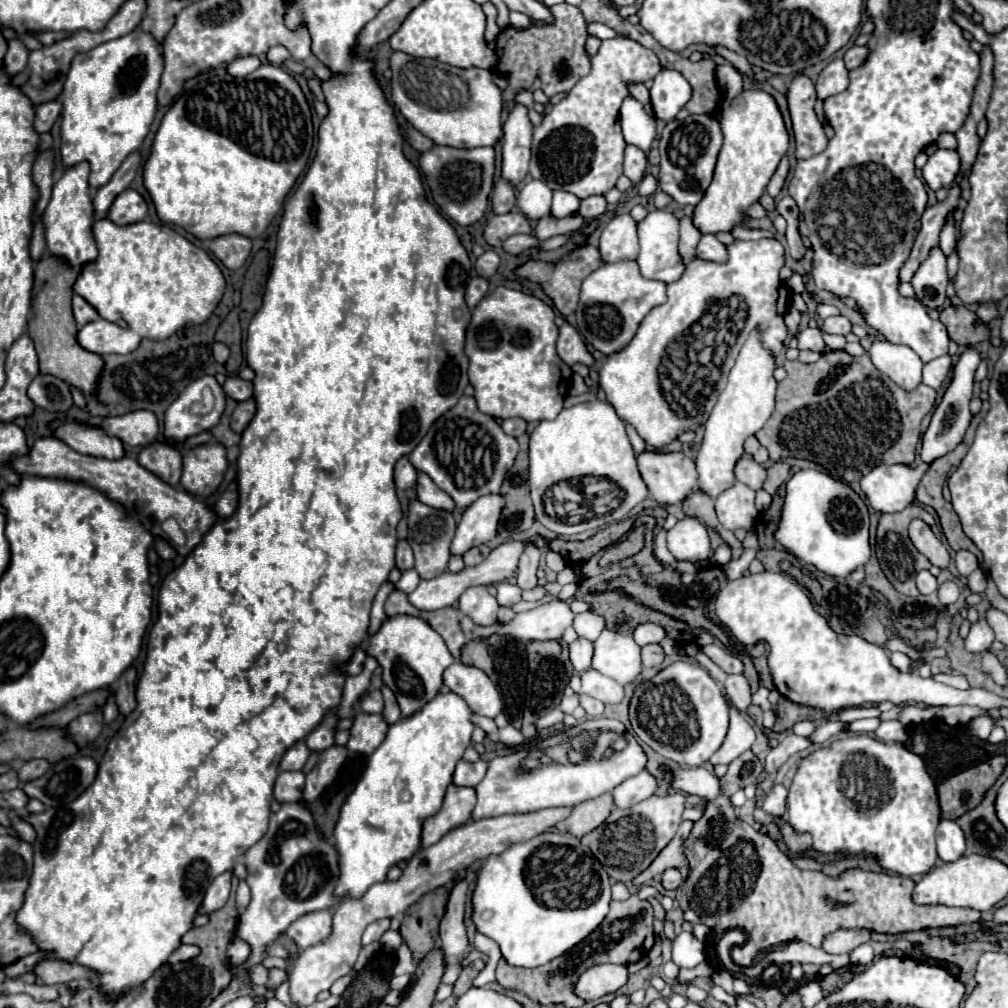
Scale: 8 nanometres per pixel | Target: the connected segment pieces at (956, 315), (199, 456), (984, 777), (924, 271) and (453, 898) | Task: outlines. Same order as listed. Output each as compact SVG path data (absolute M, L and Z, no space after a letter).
M946 306L940 310L940 320L948 328L950 338L960 346L976 346L990 338L990 328L968 306Z
M202 444L184 452L184 472L180 484L190 494L208 498L224 480L226 470L226 448L222 444Z
M994 756L988 762L968 768L938 786L942 818L956 820L980 804L986 790L996 782L1006 766L1006 756Z
M934 246L930 250L930 256L920 264L918 272L912 278L916 298L928 308L942 308L946 302L946 284L946 254L940 250L940 246Z
M466 880L458 882L448 898L446 912L440 920L440 948L444 960L462 958L468 950L468 938L464 930L464 902L466 902L468 884Z

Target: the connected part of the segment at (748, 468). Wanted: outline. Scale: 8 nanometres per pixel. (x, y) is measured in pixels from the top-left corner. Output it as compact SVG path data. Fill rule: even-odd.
M744 454L742 458L738 458L738 464L734 466L734 476L738 482L744 482L750 488L760 490L764 478L766 478L766 470L758 462L754 462L750 456Z

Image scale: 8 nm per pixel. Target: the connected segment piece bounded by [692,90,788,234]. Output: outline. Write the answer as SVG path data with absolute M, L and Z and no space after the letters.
M744 90L734 98L732 104L722 110L720 126L724 132L724 146L718 154L714 180L692 214L694 226L702 234L732 232L736 224L744 222L748 218L746 210L760 200L780 158L788 150L788 132L782 114L774 98L762 90Z

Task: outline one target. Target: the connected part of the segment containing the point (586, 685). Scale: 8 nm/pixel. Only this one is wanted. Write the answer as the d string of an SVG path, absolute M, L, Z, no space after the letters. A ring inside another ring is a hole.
M586 670L582 674L582 688L580 688L584 694L604 702L604 704L618 704L624 696L624 690L618 682L610 680L608 676L602 676L600 672L596 670Z

